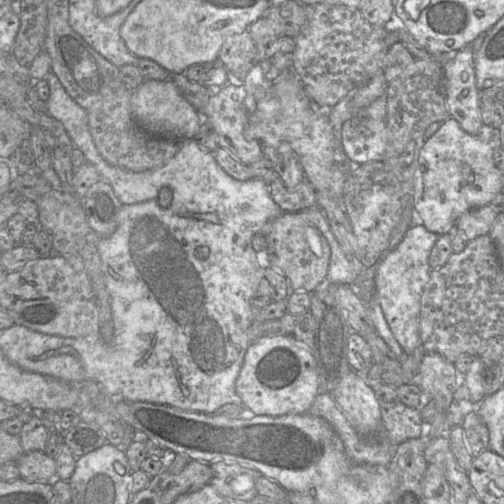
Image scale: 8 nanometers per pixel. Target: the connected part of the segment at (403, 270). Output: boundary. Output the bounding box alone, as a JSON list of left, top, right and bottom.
[376,224,439,354]

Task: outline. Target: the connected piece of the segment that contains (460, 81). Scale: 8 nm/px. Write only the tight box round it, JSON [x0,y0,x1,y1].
[443,46,483,135]

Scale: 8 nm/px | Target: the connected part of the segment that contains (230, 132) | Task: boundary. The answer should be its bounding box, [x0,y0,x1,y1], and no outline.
[201,84,263,165]

